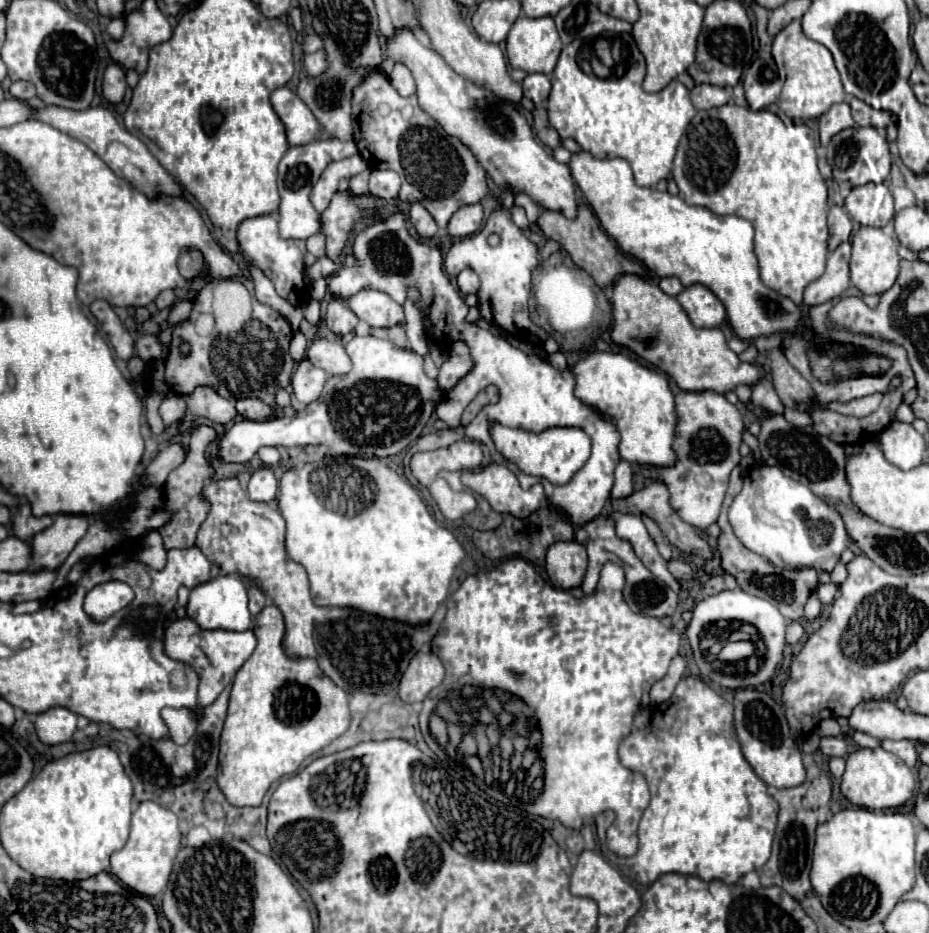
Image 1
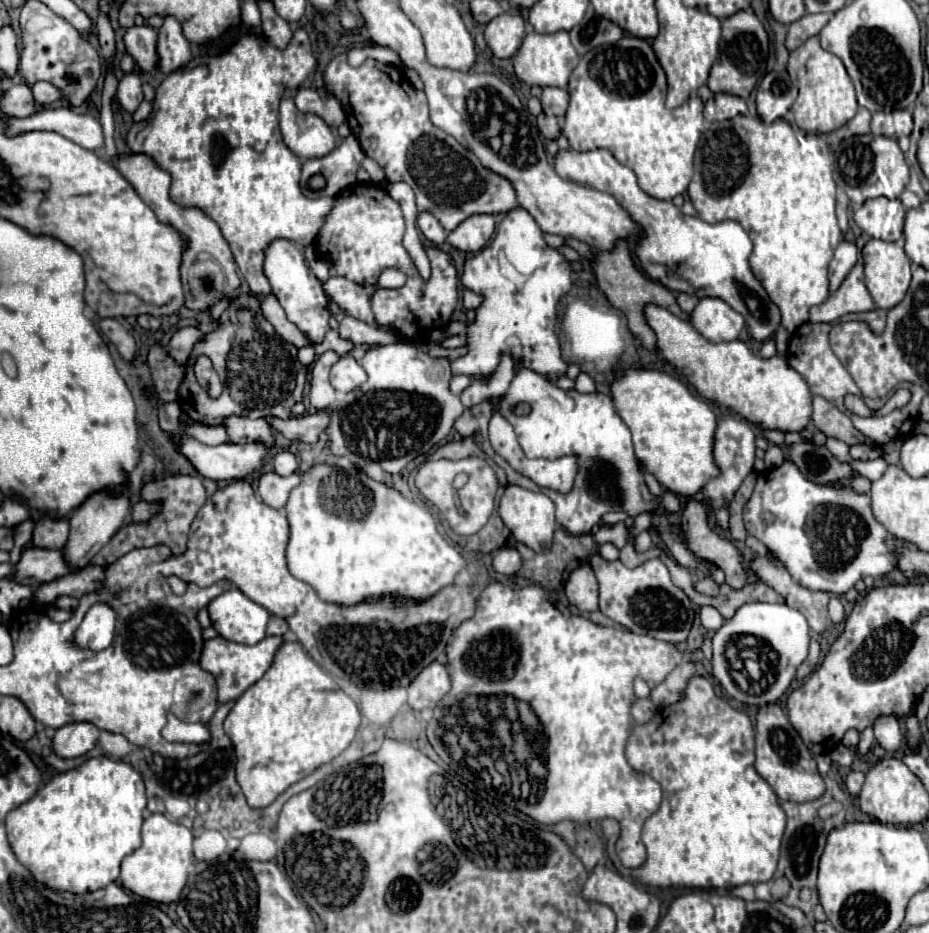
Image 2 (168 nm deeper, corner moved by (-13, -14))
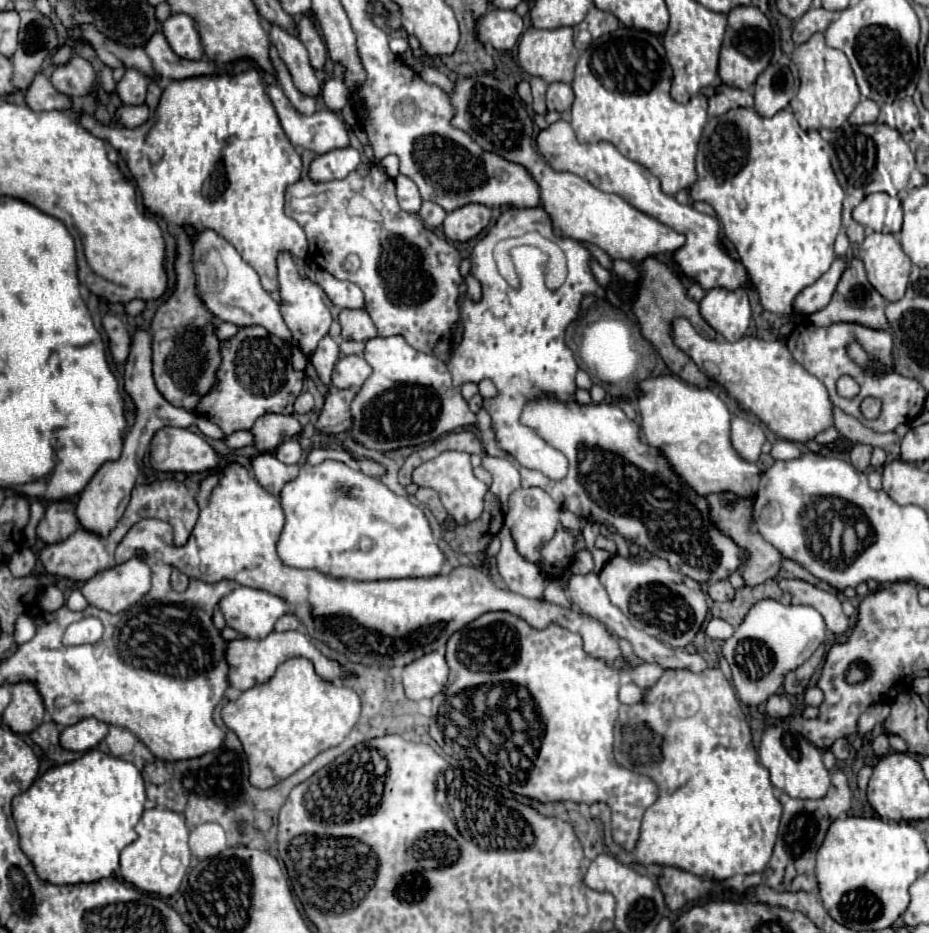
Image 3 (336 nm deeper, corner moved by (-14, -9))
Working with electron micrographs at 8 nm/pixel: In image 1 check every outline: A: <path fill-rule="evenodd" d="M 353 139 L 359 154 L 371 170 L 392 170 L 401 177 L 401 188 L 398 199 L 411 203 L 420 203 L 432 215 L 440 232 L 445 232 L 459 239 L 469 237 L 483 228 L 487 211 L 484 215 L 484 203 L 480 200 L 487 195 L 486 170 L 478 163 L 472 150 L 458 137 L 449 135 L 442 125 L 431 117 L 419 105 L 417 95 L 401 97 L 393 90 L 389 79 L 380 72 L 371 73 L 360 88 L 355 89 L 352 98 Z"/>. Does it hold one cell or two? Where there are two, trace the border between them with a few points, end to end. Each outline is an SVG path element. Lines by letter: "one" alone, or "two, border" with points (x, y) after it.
A: two, border (479, 202), (464, 204), (449, 219), (445, 231)

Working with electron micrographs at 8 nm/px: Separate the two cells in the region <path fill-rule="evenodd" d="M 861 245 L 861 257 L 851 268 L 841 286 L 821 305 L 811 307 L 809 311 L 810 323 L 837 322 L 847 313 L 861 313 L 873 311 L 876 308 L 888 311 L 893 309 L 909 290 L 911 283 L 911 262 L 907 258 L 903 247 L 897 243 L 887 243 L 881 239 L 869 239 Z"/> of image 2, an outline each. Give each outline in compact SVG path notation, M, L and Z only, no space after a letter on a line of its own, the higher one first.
M869 239L863 241L861 245L861 258L864 262L864 280L865 286L869 290L876 308L888 311L893 309L909 290L911 283L911 262L907 258L903 247L897 243L887 243L881 239Z
M862 258L851 268L841 286L821 305L811 307L809 311L810 323L837 322L847 313L861 313L876 309L864 280L864 262Z

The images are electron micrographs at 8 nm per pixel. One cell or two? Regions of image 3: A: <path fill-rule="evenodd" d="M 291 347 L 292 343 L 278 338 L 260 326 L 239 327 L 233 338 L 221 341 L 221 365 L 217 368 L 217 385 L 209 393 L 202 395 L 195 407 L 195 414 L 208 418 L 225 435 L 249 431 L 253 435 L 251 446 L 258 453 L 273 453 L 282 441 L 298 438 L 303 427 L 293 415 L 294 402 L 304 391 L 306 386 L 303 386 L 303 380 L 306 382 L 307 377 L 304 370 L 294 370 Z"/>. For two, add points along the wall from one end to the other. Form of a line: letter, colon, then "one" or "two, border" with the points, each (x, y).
A: two, border (292, 415), (274, 412), (263, 413), (251, 425), (249, 431)

